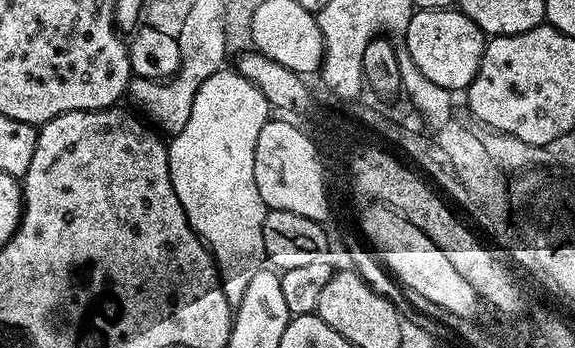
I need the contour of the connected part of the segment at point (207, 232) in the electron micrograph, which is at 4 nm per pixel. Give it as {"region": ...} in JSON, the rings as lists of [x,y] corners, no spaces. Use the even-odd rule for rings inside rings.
{"region":[[[224,67],[201,83],[193,99],[189,123],[185,123],[180,133],[172,136],[167,145],[167,166],[173,191],[177,191],[177,199],[181,199],[181,207],[193,231],[211,250],[215,264],[219,266],[219,286],[225,291],[225,299],[232,307],[238,307],[245,299],[249,282],[259,269],[264,268],[267,256],[263,224],[269,210],[261,199],[261,191],[257,191],[253,159],[257,135],[261,135],[261,127],[265,127],[272,113],[272,106],[254,83],[243,78],[234,68]]]}

